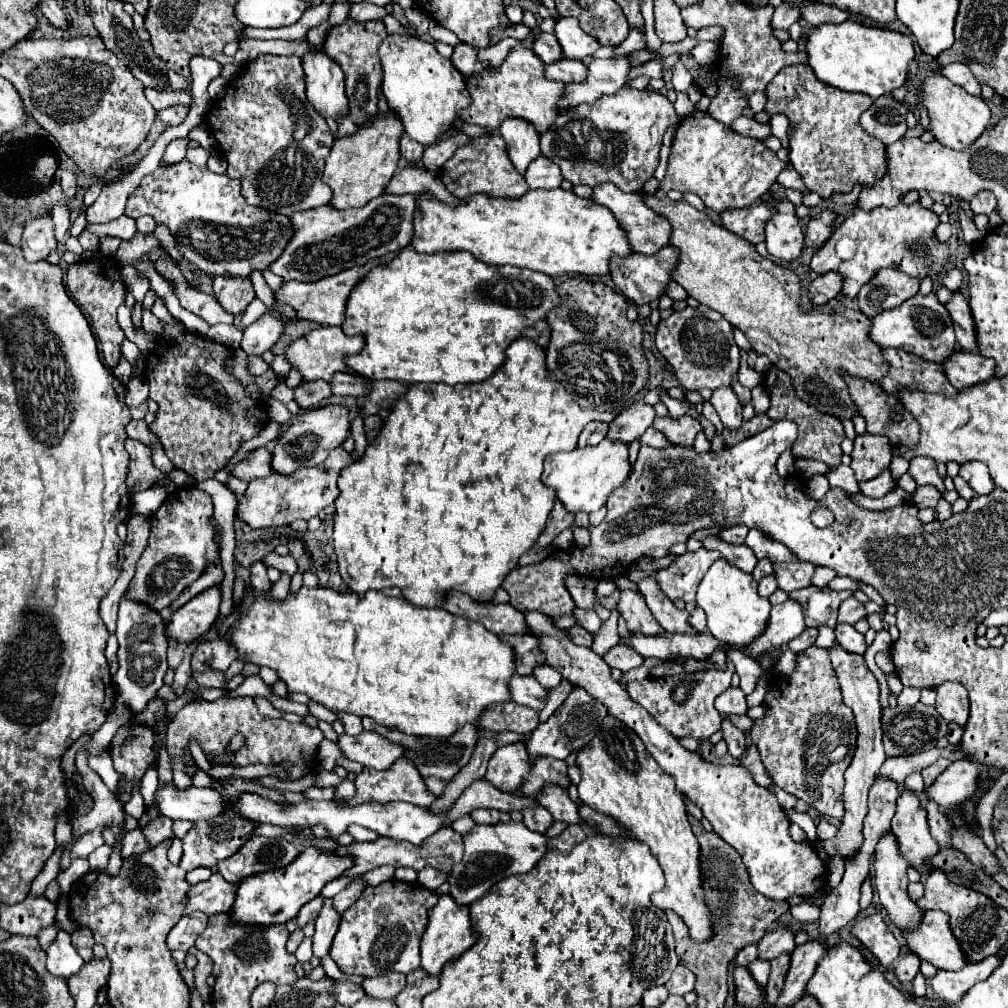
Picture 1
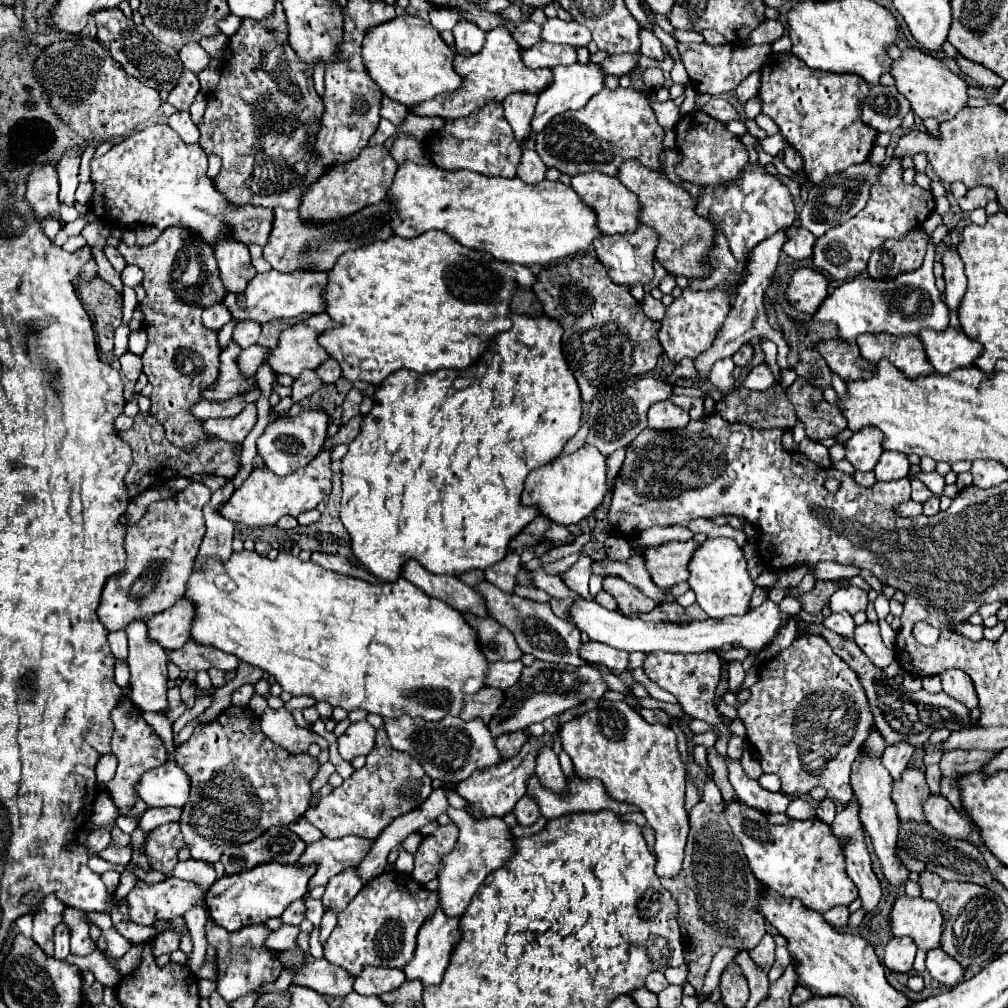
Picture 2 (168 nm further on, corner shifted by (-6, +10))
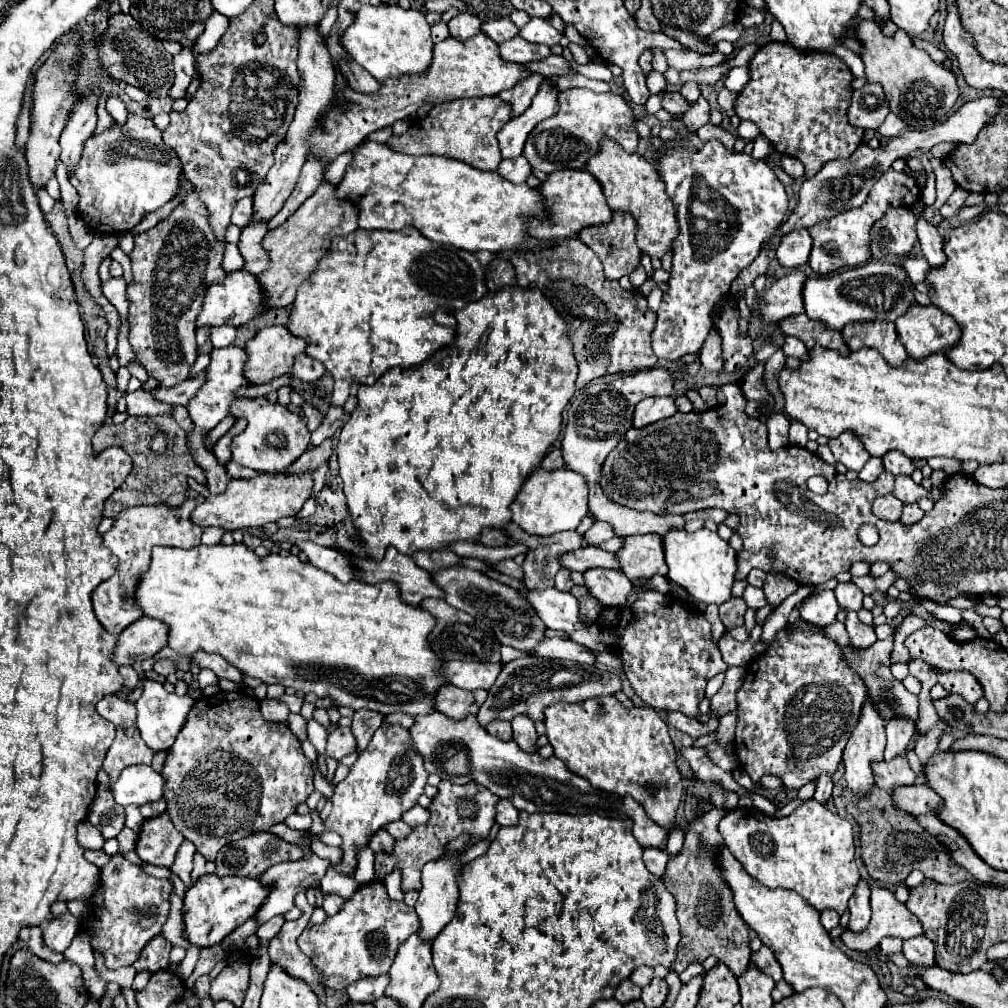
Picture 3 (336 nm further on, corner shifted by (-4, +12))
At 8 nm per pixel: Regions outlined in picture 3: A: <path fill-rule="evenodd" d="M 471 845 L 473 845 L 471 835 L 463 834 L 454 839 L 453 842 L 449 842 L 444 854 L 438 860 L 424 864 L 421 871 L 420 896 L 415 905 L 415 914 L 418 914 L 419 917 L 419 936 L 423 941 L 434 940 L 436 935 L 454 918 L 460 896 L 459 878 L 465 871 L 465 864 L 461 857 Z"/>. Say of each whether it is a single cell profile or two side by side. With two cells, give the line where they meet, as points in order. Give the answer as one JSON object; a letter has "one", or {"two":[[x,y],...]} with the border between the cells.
{"A":"one"}

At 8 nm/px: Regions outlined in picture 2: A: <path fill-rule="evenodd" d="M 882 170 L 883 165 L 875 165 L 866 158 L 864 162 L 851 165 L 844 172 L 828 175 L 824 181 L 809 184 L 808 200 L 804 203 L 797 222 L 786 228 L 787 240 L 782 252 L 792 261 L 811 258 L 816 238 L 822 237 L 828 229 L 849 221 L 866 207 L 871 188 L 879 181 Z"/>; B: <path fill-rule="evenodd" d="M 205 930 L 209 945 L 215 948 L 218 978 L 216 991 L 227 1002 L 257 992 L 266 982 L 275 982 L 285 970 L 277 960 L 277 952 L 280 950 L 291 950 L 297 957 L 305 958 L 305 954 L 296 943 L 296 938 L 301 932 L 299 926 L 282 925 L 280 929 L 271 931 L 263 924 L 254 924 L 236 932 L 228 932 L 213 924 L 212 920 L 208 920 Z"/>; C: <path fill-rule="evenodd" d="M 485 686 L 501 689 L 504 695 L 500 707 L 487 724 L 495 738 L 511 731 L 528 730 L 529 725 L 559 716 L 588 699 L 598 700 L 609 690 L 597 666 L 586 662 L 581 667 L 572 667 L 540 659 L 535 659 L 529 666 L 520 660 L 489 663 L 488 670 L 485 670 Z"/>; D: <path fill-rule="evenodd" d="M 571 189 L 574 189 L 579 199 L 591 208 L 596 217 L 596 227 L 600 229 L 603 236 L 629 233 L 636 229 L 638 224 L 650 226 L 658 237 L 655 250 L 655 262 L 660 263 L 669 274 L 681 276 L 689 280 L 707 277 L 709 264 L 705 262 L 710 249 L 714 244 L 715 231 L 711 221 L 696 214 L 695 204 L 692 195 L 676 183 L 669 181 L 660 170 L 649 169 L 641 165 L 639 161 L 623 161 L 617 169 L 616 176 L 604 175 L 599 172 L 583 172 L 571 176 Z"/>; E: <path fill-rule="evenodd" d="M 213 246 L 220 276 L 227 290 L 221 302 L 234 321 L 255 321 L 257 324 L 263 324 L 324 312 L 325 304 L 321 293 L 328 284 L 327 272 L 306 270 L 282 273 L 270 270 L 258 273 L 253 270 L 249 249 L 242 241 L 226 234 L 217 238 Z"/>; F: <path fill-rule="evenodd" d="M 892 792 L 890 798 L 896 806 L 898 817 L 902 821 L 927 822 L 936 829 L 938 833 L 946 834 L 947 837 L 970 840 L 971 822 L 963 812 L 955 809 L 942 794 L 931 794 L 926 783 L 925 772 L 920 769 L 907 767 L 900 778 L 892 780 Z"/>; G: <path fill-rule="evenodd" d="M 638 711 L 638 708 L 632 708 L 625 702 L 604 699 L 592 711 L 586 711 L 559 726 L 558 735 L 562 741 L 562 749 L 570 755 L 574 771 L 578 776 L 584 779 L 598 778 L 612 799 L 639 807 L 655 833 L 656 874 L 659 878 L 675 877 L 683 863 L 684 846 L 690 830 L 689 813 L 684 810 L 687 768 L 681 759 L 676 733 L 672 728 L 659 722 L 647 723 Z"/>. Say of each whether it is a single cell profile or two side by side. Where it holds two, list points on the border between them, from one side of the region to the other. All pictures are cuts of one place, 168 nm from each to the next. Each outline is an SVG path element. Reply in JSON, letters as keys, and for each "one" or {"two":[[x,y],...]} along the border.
{"A":{"two":[[797,222],[799,227],[807,228],[816,237]]},"B":{"two":[[271,931],[265,937],[263,943],[276,952]]},"C":{"two":[[525,666],[519,676],[503,691]]},"D":{"two":[[616,176],[619,182],[635,196],[638,204],[636,218],[641,223]]},"E":{"two":[[256,273],[247,281],[243,290],[239,292],[227,291]]},"F":{"two":[[930,793],[922,803],[925,821]]},"G":"one"}

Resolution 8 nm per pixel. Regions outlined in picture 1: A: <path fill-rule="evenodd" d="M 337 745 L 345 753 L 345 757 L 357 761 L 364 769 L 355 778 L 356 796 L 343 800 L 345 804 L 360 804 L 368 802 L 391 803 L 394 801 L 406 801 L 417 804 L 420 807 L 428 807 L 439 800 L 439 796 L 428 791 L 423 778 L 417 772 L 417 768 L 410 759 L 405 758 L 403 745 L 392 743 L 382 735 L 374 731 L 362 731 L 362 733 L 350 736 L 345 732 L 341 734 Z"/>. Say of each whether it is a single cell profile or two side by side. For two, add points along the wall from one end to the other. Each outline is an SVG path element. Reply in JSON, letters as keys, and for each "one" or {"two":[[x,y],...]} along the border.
{"A":{"two":[[404,757],[398,758],[383,770],[377,770],[369,766],[364,767]]}}

